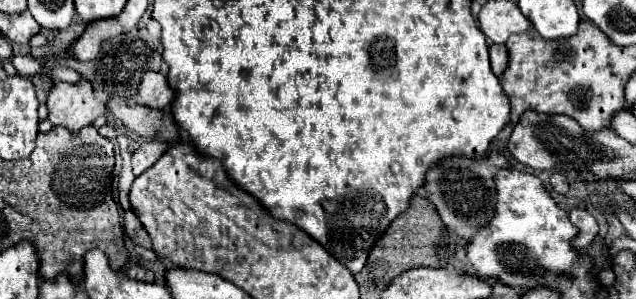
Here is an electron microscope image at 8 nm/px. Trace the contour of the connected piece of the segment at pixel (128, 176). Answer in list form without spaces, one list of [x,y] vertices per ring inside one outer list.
[[[121,135],[121,155],[123,157],[122,167],[119,173],[119,203],[124,211],[131,209],[129,201],[129,190],[135,179],[131,168],[131,152],[128,149],[129,141],[126,136]]]

